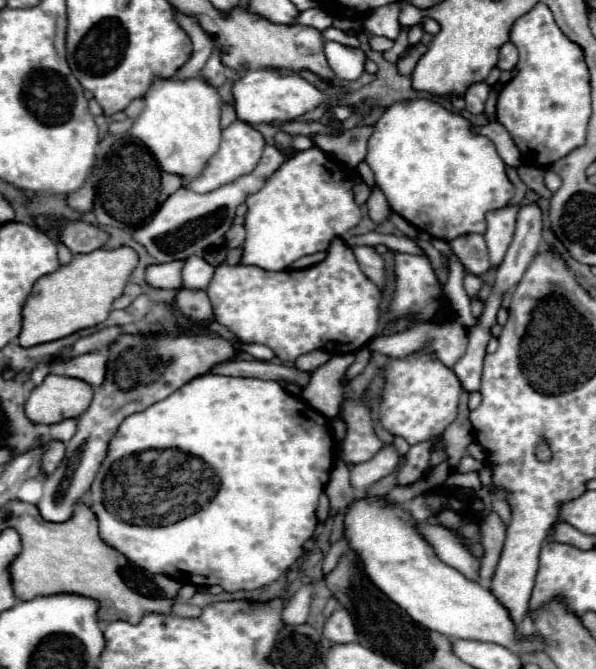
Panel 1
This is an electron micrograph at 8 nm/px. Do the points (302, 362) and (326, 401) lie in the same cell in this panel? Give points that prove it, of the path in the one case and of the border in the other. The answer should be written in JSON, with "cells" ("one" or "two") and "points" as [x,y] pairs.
{"cells":"two","points":[[310,373],[316,370],[318,366],[322,366],[322,364],[328,362],[328,360],[330,360],[331,358],[331,355]]}

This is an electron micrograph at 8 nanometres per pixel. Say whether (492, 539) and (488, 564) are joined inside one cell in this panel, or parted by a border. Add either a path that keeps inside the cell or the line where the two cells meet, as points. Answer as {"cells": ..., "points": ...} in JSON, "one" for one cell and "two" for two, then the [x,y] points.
{"cells":"one","points":[[493,552]]}

